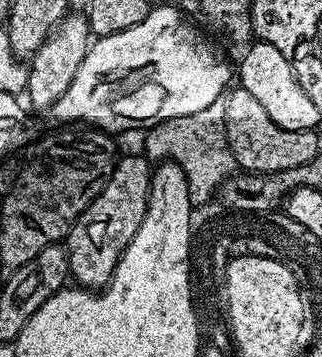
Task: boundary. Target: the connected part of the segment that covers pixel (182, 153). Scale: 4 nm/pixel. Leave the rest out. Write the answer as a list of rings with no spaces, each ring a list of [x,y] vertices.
[[[221,99],[212,103],[212,107],[204,107],[204,111],[196,111],[196,115],[160,121],[146,135],[144,153],[151,162],[161,163],[169,159],[184,171],[190,188],[191,206],[205,206],[211,190],[220,187],[222,181],[235,172],[236,162],[226,138],[224,103]]]

